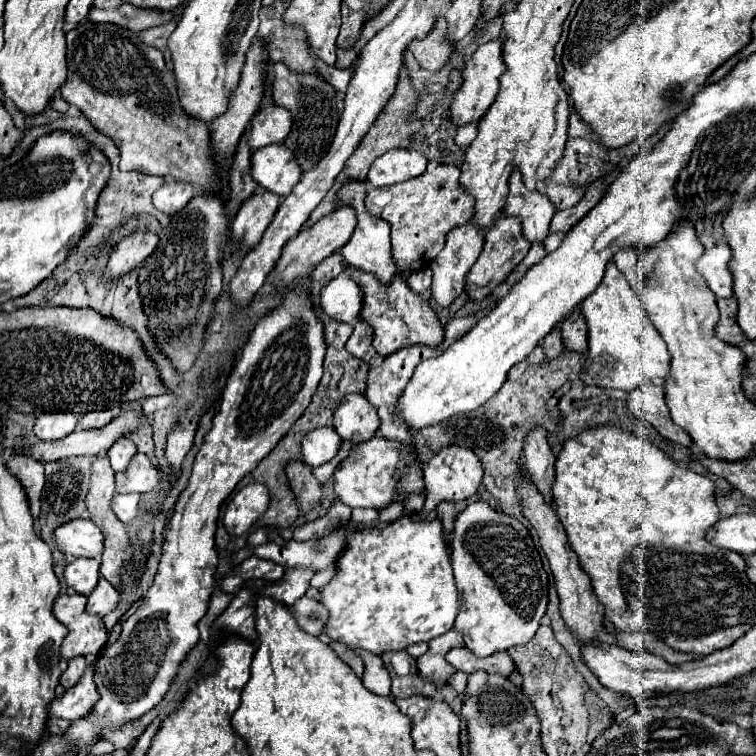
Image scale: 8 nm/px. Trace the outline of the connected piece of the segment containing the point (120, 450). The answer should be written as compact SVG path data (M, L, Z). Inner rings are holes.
M119 438L111 448L109 448L109 460L111 460L111 468L115 472L121 472L129 466L129 460L135 456L137 448L133 444L133 440L129 438Z

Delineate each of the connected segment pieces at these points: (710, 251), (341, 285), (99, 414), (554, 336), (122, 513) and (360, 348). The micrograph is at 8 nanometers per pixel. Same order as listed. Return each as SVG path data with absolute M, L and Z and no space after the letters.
M715 244L713 248L707 248L703 256L697 260L695 268L705 278L707 286L715 292L717 298L729 298L733 294L733 278L729 274L729 258L731 250L727 244Z
M337 276L321 288L321 310L337 322L353 322L361 310L361 288L351 276Z
M95 410L86 413L81 418L81 428L89 430L89 428L101 428L113 419L110 410Z
M553 328L553 330L543 338L543 348L545 348L547 360L553 360L553 358L557 358L557 356L563 352L563 340L561 340L559 328Z
M115 494L113 496L113 512L123 524L131 524L139 514L139 494Z
M357 322L357 324L355 324L355 330L353 330L353 334L351 334L351 338L349 338L347 344L345 344L345 348L347 348L347 352L349 352L351 356L369 362L371 358L377 356L377 352L375 352L375 348L373 348L371 340L373 340L371 328L365 326L363 322Z

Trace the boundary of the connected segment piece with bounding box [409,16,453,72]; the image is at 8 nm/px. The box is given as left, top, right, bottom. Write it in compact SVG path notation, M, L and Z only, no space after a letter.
M439 16L437 24L435 24L435 28L431 28L429 36L425 36L421 40L411 40L409 52L415 56L415 60L419 62L421 68L435 72L449 60L453 46L449 42L445 42L445 32L447 32L447 22L443 16Z

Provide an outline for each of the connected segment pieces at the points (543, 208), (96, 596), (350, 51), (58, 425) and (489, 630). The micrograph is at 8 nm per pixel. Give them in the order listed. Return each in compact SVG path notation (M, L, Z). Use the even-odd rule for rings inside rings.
M515 170L509 178L509 196L503 214L519 216L523 220L523 234L527 240L545 240L549 222L555 214L555 206L537 190L529 190L523 184L521 172Z
M105 578L99 580L97 588L93 590L93 596L87 598L87 610L91 614L97 614L97 616L107 616L109 612L113 612L121 602L121 594L117 588L113 588Z
M337 48L337 62L335 62L335 66L337 68L349 68L349 66L353 66L353 62L357 60L357 52L355 52L355 48Z
M47 412L41 414L33 426L33 432L41 440L59 440L69 436L75 430L77 416L71 412Z
M477 500L465 506L455 520L455 530L451 534L451 564L457 580L457 588L465 602L461 602L455 630L461 632L465 646L475 656L491 656L497 650L507 650L529 642L537 628L539 620L547 608L547 572L543 570L541 558L535 550L529 530L513 516L497 512L487 502Z

